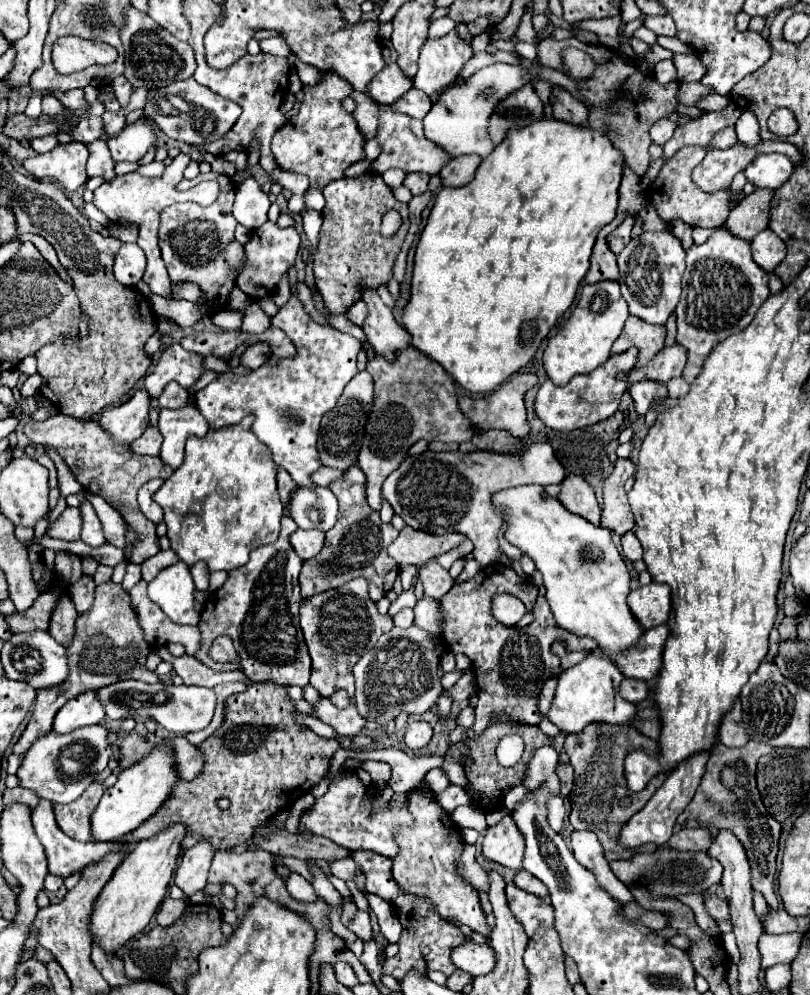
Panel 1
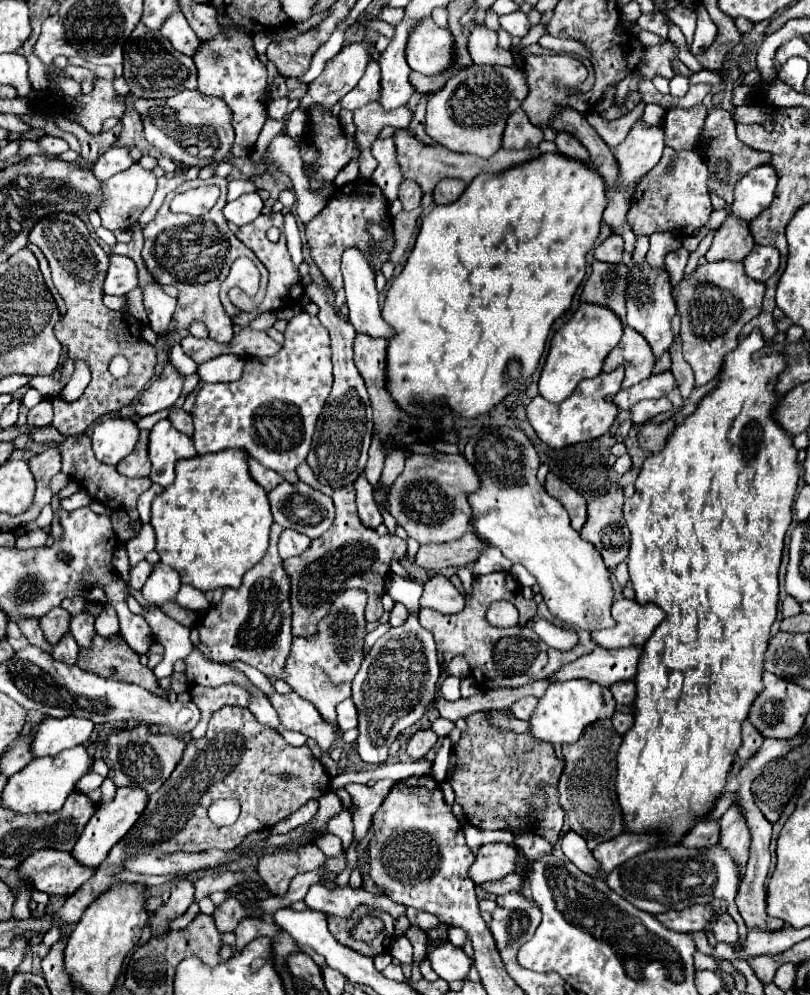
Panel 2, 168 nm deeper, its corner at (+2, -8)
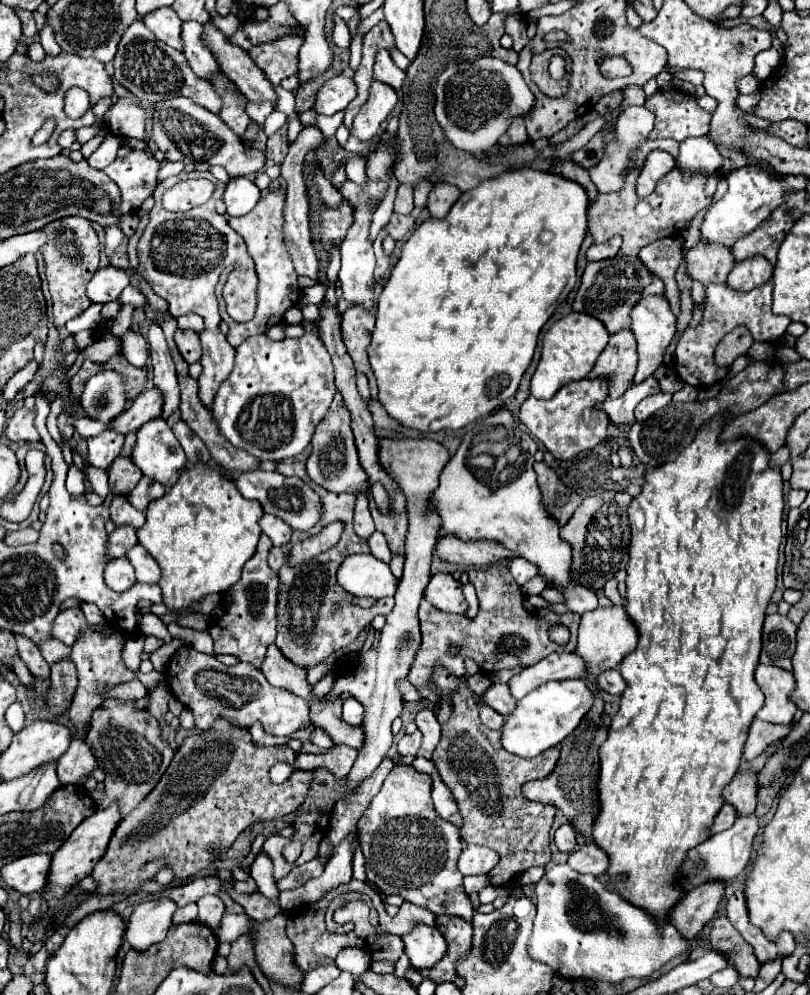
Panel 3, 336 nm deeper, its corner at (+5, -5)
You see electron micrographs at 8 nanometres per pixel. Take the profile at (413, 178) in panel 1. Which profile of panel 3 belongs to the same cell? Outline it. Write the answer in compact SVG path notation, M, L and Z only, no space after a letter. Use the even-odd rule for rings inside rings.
M399 185L395 199L395 213L409 215L411 211L413 211L413 189L407 189L407 185Z

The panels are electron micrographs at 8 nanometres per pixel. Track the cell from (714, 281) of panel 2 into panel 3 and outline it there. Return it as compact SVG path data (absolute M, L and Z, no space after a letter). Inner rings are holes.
M727 283L723 285L709 285L707 287L707 303L703 309L703 319L695 329L687 329L675 349L675 359L677 359L677 375L681 381L693 385L693 387L709 387L717 381L721 381L729 367L717 367L715 365L715 347L717 343L735 327L747 327L751 331L753 341L777 341L785 335L787 325L791 323L789 317L779 317L771 311L771 291L773 285L765 283L749 293L735 293L733 289L727 289Z

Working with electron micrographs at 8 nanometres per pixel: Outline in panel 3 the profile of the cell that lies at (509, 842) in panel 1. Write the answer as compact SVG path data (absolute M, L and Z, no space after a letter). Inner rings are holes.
M467 845L459 855L459 871L463 875L485 875L499 861L499 855L489 847Z

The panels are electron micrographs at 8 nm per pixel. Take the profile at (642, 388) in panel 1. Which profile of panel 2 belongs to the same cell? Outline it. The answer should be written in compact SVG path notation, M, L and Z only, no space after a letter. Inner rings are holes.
M658 398L658 400L640 400L638 404L632 406L632 420L634 424L642 424L648 418L672 410L672 404L668 398Z

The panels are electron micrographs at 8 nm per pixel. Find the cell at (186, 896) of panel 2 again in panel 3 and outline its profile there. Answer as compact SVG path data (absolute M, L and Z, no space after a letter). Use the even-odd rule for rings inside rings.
M159 899L159 901L145 901L137 905L131 913L131 927L127 921L125 929L125 941L135 951L145 951L151 945L165 939L169 927L171 927L171 915L175 913L177 905L171 899Z

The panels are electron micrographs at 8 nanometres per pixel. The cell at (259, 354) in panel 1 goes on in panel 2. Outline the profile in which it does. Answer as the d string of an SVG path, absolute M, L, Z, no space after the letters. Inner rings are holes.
M234 354L216 356L214 360L208 360L198 366L202 382L236 382L242 378L242 370L244 370L244 358Z

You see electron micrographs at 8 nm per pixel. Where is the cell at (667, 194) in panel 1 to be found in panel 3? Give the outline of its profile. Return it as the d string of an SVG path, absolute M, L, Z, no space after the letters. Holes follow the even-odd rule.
M657 139L657 141L647 141L641 143L637 149L637 157L633 159L633 167L631 171L625 175L625 183L623 189L617 193L609 193L609 195L599 195L595 205L589 209L589 231L593 235L593 243L603 243L607 239L611 239L613 235L621 235L623 237L623 245L621 245L621 253L623 255L637 255L645 245L663 239L663 237L671 237L671 235L679 235L683 233L685 225L703 209L707 209L713 203L713 197L709 197L705 193L705 183L707 177L701 173L693 173L689 181L683 179L683 171L679 167L673 167L667 175L663 175L657 181L655 191L649 197L639 199L635 195L635 181L641 169L641 161L646 158L649 151L653 149L661 149L667 153L679 153L679 143L671 141L671 139Z

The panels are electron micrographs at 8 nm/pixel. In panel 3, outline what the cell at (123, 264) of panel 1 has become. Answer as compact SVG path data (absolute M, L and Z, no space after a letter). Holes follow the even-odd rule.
M107 265L99 269L93 279L87 283L87 297L93 303L107 303L121 295L121 291L129 285L129 277L123 269L117 269L113 265Z

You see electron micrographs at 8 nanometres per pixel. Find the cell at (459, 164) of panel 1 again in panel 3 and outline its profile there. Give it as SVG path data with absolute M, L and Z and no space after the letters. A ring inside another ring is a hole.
M435 185L427 201L427 209L431 217L443 219L459 197L461 197L461 191L455 189L455 185Z

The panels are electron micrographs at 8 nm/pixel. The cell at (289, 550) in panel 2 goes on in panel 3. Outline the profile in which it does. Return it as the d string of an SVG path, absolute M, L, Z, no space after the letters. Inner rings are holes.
M263 513L263 517L259 519L259 525L261 525L263 533L273 541L273 545L289 543L291 527L285 521L281 521L279 517L273 517L271 513Z

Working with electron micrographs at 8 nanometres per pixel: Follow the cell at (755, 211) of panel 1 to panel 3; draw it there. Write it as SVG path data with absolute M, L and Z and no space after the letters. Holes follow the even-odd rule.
M697 245L685 253L687 275L693 281L701 281L705 287L709 283L725 283L735 261L729 249L719 249L719 245Z

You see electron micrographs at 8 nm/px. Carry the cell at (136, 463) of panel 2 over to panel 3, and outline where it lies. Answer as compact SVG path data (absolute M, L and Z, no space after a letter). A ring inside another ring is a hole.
M117 457L107 473L109 473L111 493L115 495L129 495L131 489L135 489L135 485L143 477L143 473L135 469L135 465L131 465L129 457Z

